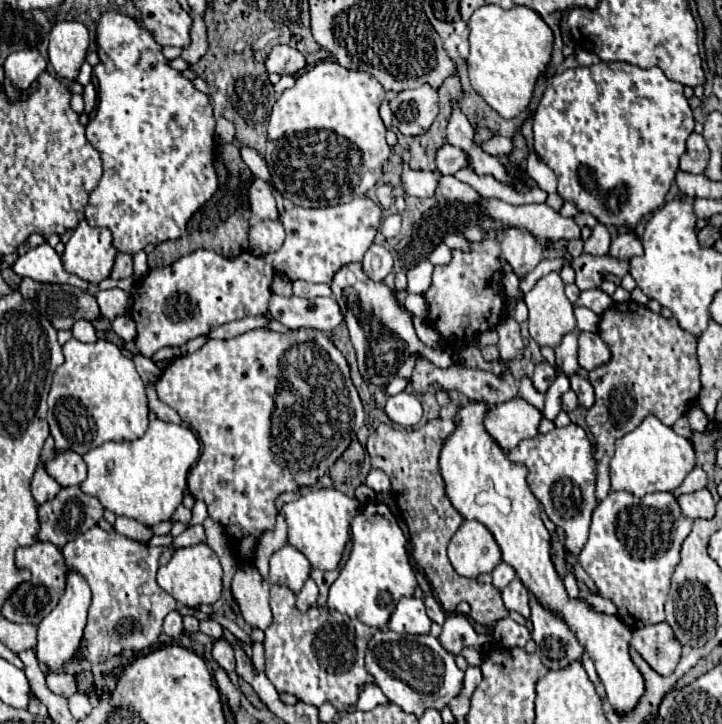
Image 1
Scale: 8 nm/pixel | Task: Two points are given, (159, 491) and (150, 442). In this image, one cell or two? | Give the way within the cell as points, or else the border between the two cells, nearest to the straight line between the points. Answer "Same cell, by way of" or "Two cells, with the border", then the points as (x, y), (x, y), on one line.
Same cell, by way of (155, 467)

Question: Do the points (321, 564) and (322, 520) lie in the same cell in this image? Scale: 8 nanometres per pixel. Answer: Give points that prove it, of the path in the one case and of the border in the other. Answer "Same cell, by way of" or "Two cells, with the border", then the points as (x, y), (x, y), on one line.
Same cell, by way of (325, 561)

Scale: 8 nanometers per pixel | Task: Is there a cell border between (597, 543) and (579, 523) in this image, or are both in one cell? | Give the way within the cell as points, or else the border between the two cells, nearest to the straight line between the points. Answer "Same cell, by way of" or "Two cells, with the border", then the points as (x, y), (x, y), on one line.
Two cells, with the border (599, 501), (592, 516), (588, 539), (578, 558), (582, 568), (596, 583), (599, 594)

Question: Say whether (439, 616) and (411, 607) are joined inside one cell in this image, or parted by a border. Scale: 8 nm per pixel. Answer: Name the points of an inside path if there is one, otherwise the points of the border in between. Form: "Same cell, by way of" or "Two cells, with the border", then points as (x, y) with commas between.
Two cells, with the border (423, 599), (426, 612), (428, 613), (428, 616), (433, 620), (433, 622)

